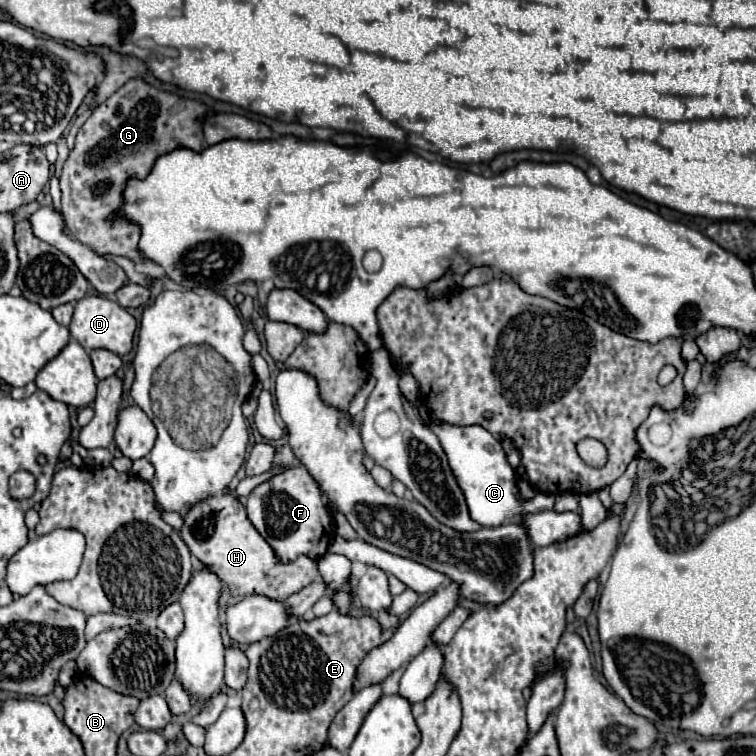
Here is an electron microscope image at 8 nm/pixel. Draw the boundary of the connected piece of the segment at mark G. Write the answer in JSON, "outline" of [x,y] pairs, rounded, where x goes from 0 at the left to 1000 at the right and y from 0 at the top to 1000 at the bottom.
{"outline":[[[188,101],[172,103],[143,132],[130,138],[106,169],[101,193],[79,233],[82,283],[93,310],[130,336],[164,339],[180,349],[196,347],[196,341],[183,336],[183,299],[167,294],[167,288],[151,288],[151,283],[161,278],[167,235],[193,235],[198,220],[204,220],[204,209],[220,204],[220,198],[230,198],[230,193],[267,198],[267,161],[262,161],[267,151],[283,151],[283,146],[262,132],[209,119]]]}

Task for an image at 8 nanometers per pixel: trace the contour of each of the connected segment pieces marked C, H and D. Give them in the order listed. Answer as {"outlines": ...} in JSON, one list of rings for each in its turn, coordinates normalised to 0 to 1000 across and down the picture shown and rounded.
{"outlines":[[[[569,550],[566,563],[579,577],[590,603],[593,614],[614,648],[616,667],[622,672],[624,688],[630,688],[635,696],[661,696],[669,685],[683,685],[696,675],[696,680],[730,675],[734,656],[712,651],[704,661],[696,661],[688,656],[688,646],[683,643],[683,627],[672,614],[664,614],[656,619],[656,614],[646,611],[646,590],[656,587],[656,579],[638,563],[601,563],[593,558],[579,558],[579,553]]],[[[288,653],[280,659],[272,659],[267,664],[262,664],[259,669],[254,669],[251,675],[241,677],[243,685],[243,698],[238,704],[238,709],[243,712],[243,717],[249,720],[251,730],[272,749],[280,749],[280,754],[291,762],[291,767],[296,772],[302,772],[304,783],[310,788],[331,788],[331,786],[347,786],[362,794],[378,794],[384,786],[405,778],[410,770],[421,767],[421,751],[418,743],[410,741],[407,735],[394,735],[389,743],[373,743],[365,733],[362,725],[341,706],[341,701],[336,698],[336,693],[328,688],[325,683],[325,672],[317,667],[315,659],[304,656],[304,653]]],[[[124,389],[124,392],[111,392],[108,397],[101,399],[98,421],[90,434],[93,434],[93,442],[106,452],[106,458],[114,466],[127,463],[127,460],[140,460],[140,463],[148,463],[148,466],[164,471],[175,463],[175,450],[177,450],[183,426],[167,407],[156,405],[156,399],[148,399],[138,392]]]]}

